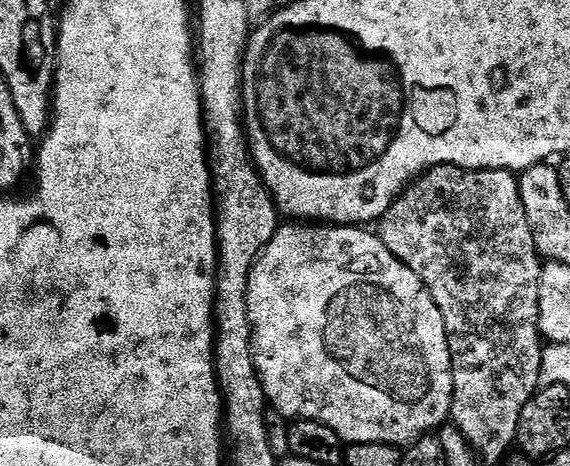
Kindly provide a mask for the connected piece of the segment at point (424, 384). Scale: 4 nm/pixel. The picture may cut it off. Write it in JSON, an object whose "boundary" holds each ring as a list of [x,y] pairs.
{"boundary":[[[291,225],[280,226],[269,241],[269,245],[259,254],[259,260],[249,277],[249,325],[255,368],[261,377],[265,397],[272,408],[275,407],[287,421],[308,419],[321,425],[329,425],[333,433],[342,437],[344,444],[388,443],[400,449],[415,444],[419,439],[438,432],[443,422],[451,419],[451,409],[455,405],[455,371],[451,367],[451,350],[447,340],[445,321],[441,309],[427,292],[423,280],[413,273],[389,249],[378,234],[369,232],[359,225]]]}

